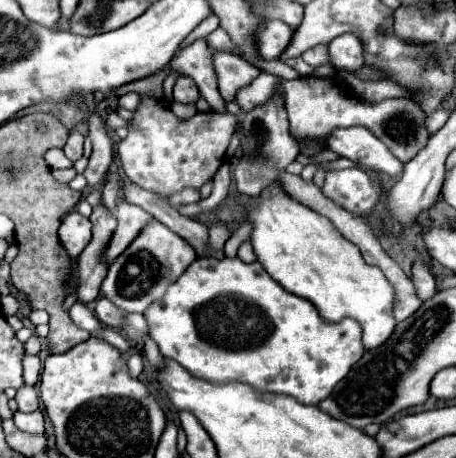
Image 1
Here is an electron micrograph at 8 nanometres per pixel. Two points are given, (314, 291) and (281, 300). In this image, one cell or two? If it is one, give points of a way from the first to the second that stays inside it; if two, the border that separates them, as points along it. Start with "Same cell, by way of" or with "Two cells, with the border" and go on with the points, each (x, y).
Two cells, with the border (258, 260), (265, 267), (267, 273), (287, 291), (313, 302), (321, 319), (324, 319), (326, 322), (338, 323), (343, 319), (351, 318), (358, 324)

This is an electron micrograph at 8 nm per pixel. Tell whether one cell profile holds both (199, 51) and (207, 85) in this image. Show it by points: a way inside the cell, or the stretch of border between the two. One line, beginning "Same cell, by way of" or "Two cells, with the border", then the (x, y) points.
Same cell, by way of (201, 68)

